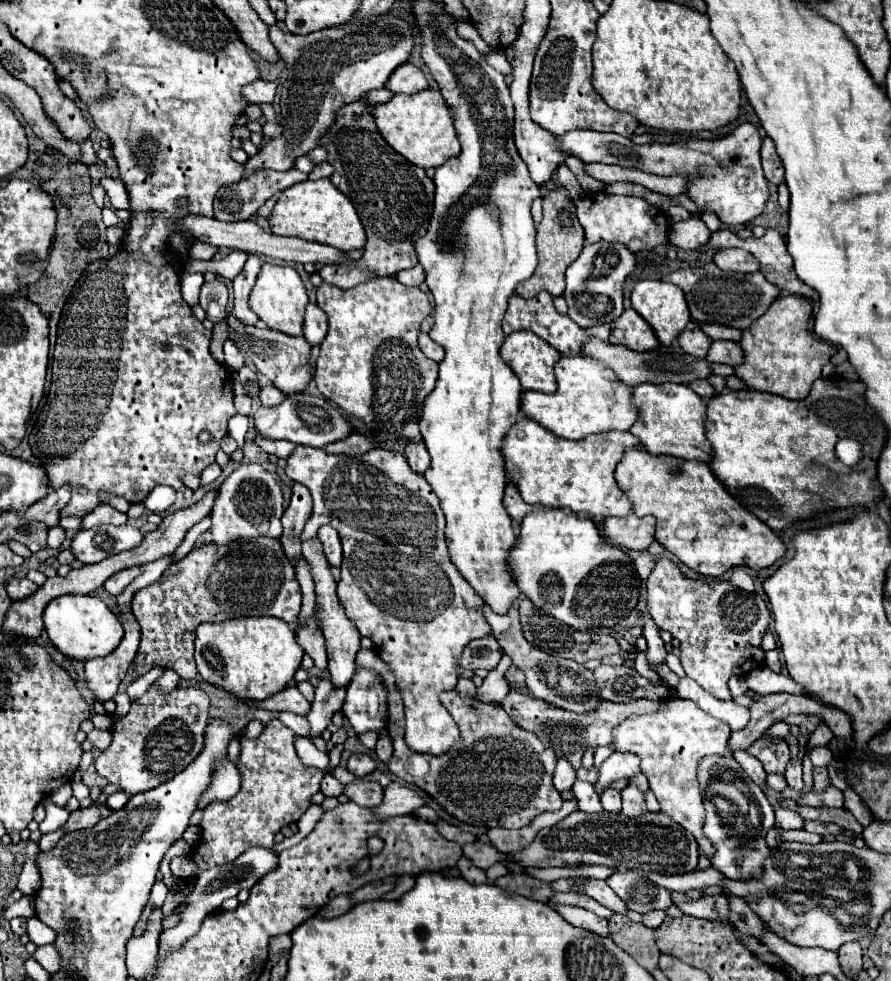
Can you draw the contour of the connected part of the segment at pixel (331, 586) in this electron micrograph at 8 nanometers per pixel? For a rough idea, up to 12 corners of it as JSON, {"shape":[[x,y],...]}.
{"shape":[[319,539],[303,543],[311,565],[335,689],[355,675],[361,635],[337,599]]}

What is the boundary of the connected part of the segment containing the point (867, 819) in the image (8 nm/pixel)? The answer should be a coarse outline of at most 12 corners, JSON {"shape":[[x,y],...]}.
{"shape":[[845,789],[845,807],[863,827],[873,821],[869,807],[853,789]]}

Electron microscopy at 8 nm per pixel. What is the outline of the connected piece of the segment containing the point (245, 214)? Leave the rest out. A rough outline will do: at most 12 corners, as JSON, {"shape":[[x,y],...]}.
{"shape":[[257,171],[221,187],[213,217],[247,221],[273,195],[307,175]]}

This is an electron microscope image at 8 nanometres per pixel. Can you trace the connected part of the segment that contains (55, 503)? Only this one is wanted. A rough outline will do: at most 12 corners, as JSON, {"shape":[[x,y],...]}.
{"shape":[[69,487],[51,491],[19,515],[25,523],[59,525]]}

